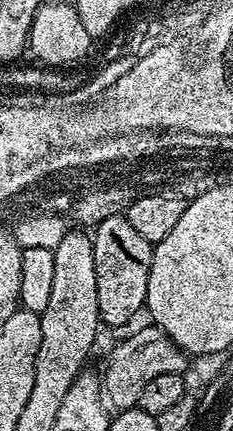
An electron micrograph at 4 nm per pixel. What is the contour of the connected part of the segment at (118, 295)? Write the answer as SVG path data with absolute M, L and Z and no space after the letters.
M125 214L108 217L93 228L96 257L96 301L98 318L110 327L122 327L146 306L148 273L152 269L154 248L140 237L126 220Z

